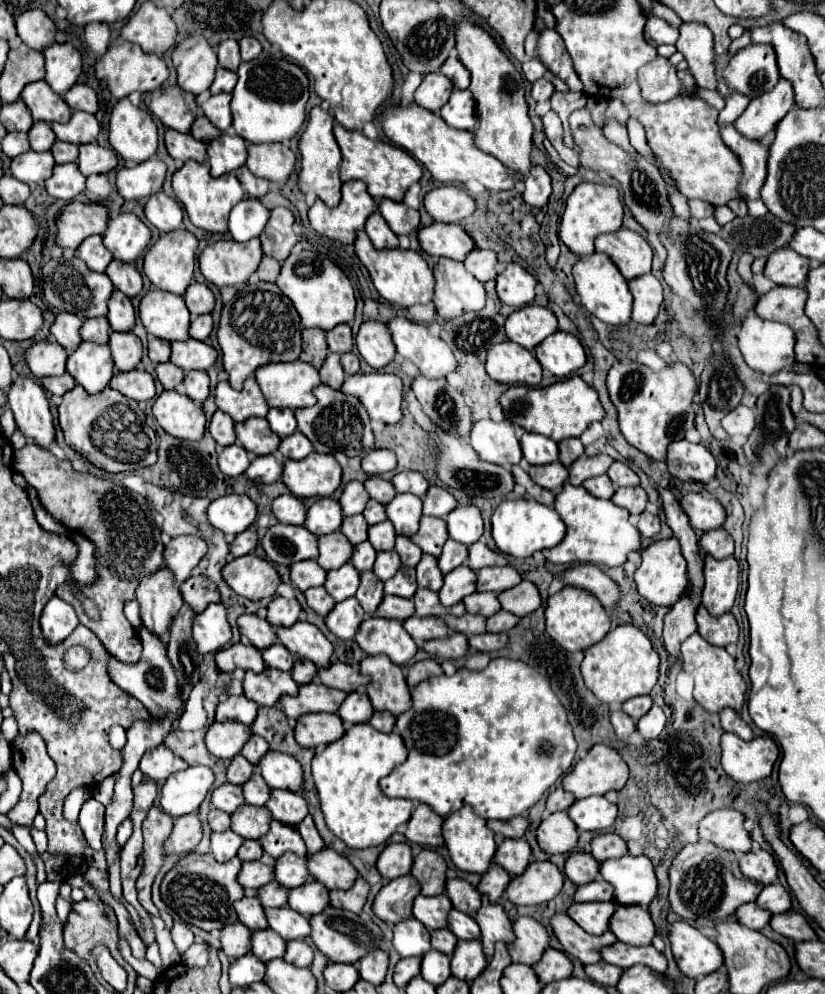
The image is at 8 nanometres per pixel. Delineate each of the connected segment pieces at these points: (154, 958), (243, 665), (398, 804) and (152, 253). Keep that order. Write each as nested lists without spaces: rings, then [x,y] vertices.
[[[157,942],[152,943],[147,947],[146,958],[152,964],[154,964],[154,966],[156,966],[161,973],[163,973],[166,970],[166,968],[163,965],[163,962],[161,961],[161,956]]]
[[[237,643],[237,645],[217,651],[215,663],[217,663],[217,669],[221,669],[221,671],[233,671],[239,667],[245,671],[249,669],[253,673],[261,673],[265,669],[261,651],[255,649],[253,645],[243,645],[243,643]]]
[[[369,723],[353,725],[341,739],[329,743],[313,757],[313,781],[319,791],[321,811],[331,833],[351,849],[385,843],[411,817],[409,799],[389,799],[379,789],[379,779],[407,759],[407,749],[397,733],[379,733]]]
[[[175,229],[171,233],[163,233],[147,251],[143,257],[143,271],[149,277],[149,281],[165,291],[183,295],[187,285],[193,279],[193,267],[195,267],[195,251],[197,251],[197,239],[193,233],[185,229]]]

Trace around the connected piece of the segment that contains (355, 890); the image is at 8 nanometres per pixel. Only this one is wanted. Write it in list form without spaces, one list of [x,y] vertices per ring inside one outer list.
[[[357,877],[353,887],[343,891],[343,889],[333,889],[329,893],[329,903],[337,909],[347,909],[347,911],[353,911],[353,913],[359,913],[367,901],[367,895],[369,895],[369,887],[367,887],[367,881]]]

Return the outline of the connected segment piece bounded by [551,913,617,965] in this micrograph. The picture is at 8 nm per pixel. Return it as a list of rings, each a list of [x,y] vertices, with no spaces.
[[[567,913],[553,915],[551,917],[551,927],[553,927],[553,935],[559,939],[565,953],[579,959],[583,965],[601,961],[599,949],[617,941],[615,935],[611,935],[611,931],[607,931],[599,937],[587,935]]]

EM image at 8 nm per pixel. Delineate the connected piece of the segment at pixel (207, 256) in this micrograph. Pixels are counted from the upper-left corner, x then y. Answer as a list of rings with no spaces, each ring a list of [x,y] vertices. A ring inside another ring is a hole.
[[[259,239],[247,243],[217,241],[203,249],[199,255],[199,267],[205,279],[217,287],[247,283],[259,259],[263,257]]]

